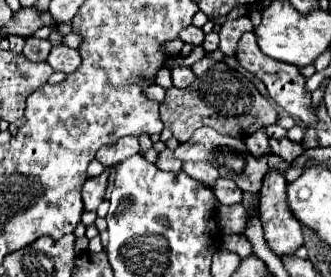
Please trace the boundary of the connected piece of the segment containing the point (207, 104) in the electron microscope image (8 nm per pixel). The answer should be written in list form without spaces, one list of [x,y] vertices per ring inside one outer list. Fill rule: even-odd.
[[[223,61],[215,63],[203,77],[197,77],[197,81],[185,89],[165,89],[165,99],[159,103],[159,113],[163,125],[173,131],[173,137],[179,143],[185,143],[193,131],[203,125],[213,127],[221,135],[245,139],[255,129],[273,125],[277,121],[275,107],[257,91],[257,87]]]

